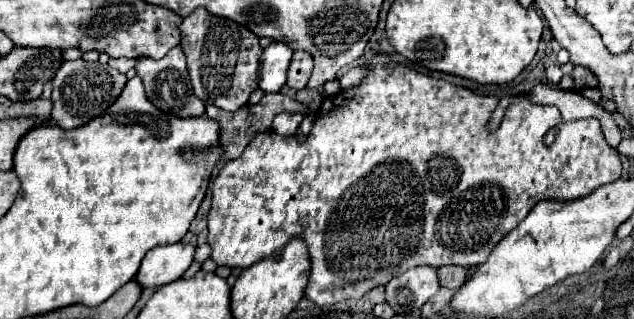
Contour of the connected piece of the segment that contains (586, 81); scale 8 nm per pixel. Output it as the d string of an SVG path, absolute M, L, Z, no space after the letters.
M575 68L573 70L573 80L575 80L577 86L597 88L597 76L593 76L593 72L589 72L587 68Z

